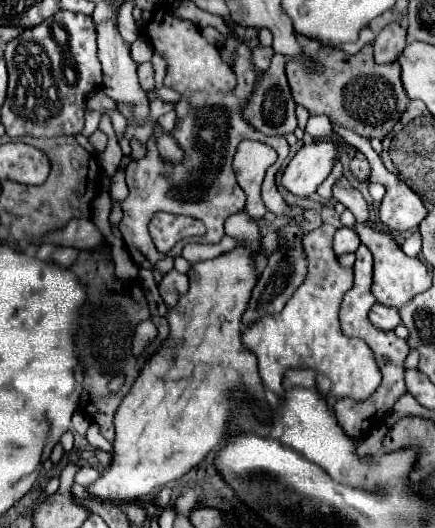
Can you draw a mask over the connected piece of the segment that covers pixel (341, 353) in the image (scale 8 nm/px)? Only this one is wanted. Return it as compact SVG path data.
M321 225L303 239L309 259L309 273L303 285L291 295L281 313L265 315L257 323L243 329L243 343L253 349L259 359L263 383L273 393L283 393L283 375L287 369L315 369L317 385L323 395L367 399L381 383L381 371L375 363L371 347L363 339L345 337L339 323L339 307L343 295L353 287L353 269L341 267L333 251L333 225Z

